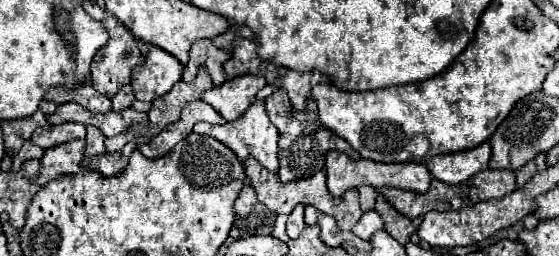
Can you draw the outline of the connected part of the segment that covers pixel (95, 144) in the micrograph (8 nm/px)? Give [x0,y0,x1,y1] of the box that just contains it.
[86,126,104,156]

